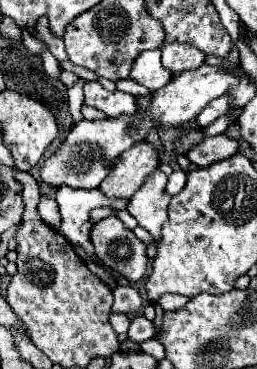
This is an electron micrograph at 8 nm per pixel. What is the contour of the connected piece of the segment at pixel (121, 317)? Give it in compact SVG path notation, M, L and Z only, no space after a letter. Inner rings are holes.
M112 312L112 314L110 314L110 322L112 322L112 326L114 326L114 330L116 330L118 334L126 332L128 326L130 326L128 314L122 314L122 312Z

